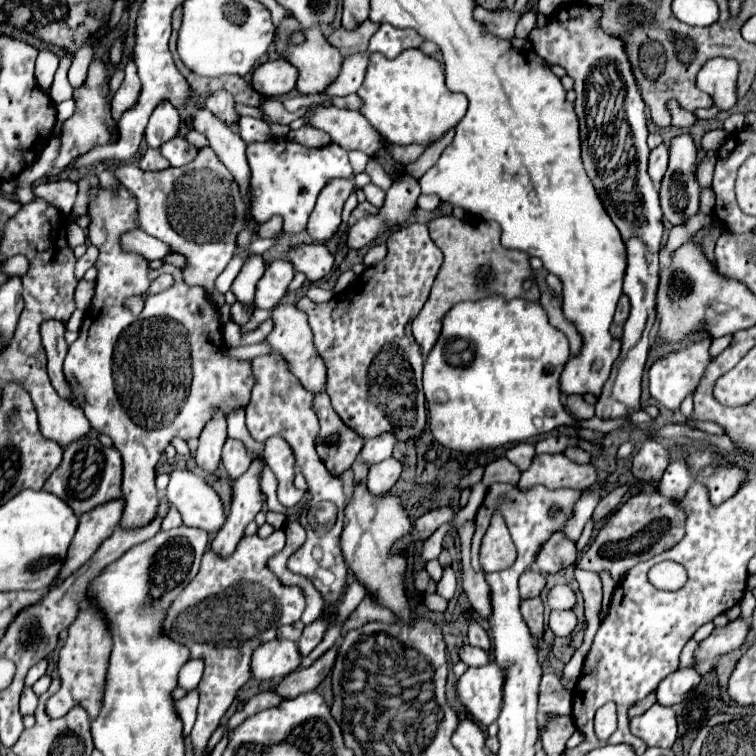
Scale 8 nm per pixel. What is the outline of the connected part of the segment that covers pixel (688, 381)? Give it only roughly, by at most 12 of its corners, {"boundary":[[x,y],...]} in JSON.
{"boundary":[[710,340],[660,358],[650,394],[670,410],[696,390]]}

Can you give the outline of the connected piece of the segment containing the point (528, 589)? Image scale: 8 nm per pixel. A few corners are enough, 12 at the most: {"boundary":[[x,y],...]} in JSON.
{"boundary":[[538,572],[520,576],[520,598],[536,598],[546,580]]}

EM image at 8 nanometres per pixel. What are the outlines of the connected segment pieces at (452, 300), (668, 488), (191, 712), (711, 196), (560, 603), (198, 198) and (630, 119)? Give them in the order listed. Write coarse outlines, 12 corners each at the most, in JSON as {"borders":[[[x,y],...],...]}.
{"borders":[[[428,222],[444,254],[412,322],[424,356],[458,302],[500,294],[538,300],[530,256],[500,244],[500,226]],[[684,458],[672,462],[660,480],[660,494],[684,496],[692,474]],[[192,690],[184,698],[174,700],[176,714],[184,722],[184,738],[190,734],[198,692]],[[712,186],[702,188],[700,210],[712,214],[716,194]],[[568,586],[548,590],[552,610],[568,610],[576,596]],[[210,146],[186,166],[116,168],[138,228],[186,256],[188,286],[214,280],[246,212]],[[600,8],[528,36],[574,80],[582,164],[628,250],[632,310],[596,416],[640,408],[662,210],[648,128]]]}

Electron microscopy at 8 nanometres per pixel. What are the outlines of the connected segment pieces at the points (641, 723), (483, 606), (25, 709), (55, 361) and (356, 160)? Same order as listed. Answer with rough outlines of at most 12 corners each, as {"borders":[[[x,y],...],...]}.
{"borders":[[[654,704],[630,720],[630,732],[646,746],[672,748],[673,707]],[[462,572],[462,588],[478,616],[488,618],[490,590],[482,572]],[[26,686],[20,698],[22,716],[34,714],[38,698]],[[42,324],[48,376],[54,390],[74,402],[62,364],[68,354],[64,324]],[[350,152],[352,178],[366,170],[368,156]]]}

